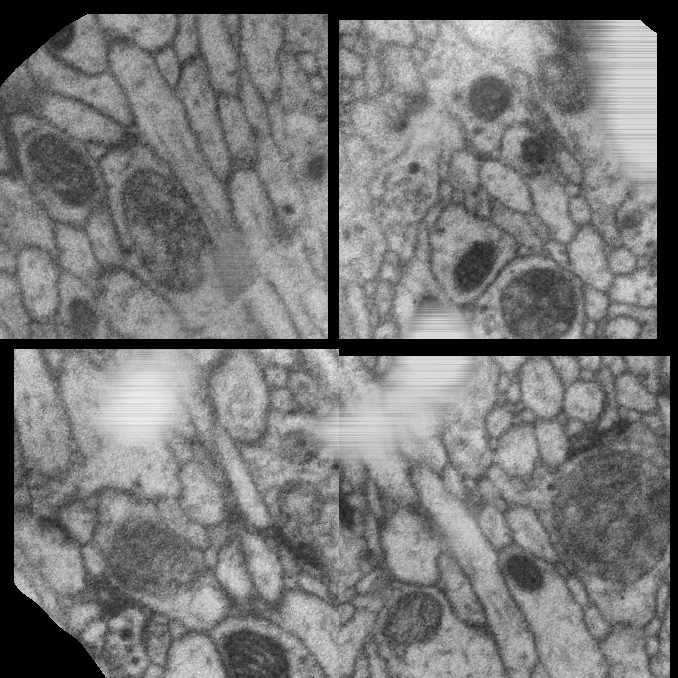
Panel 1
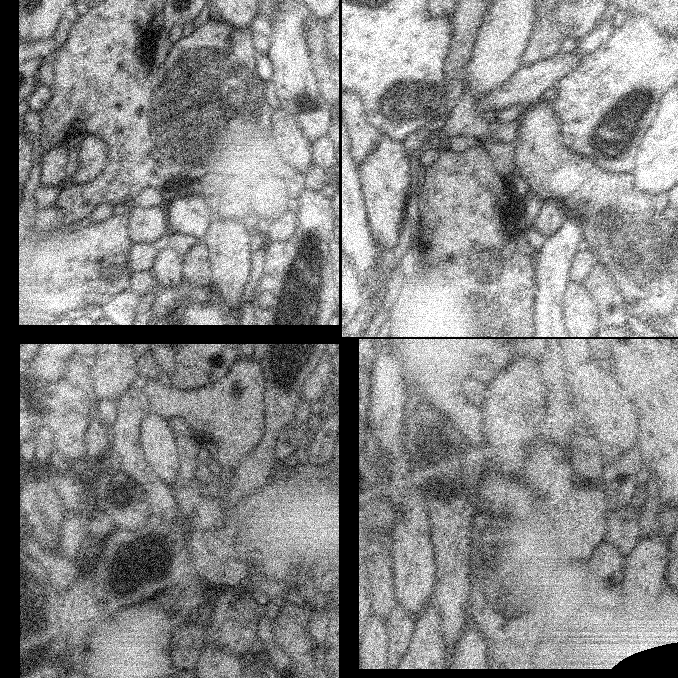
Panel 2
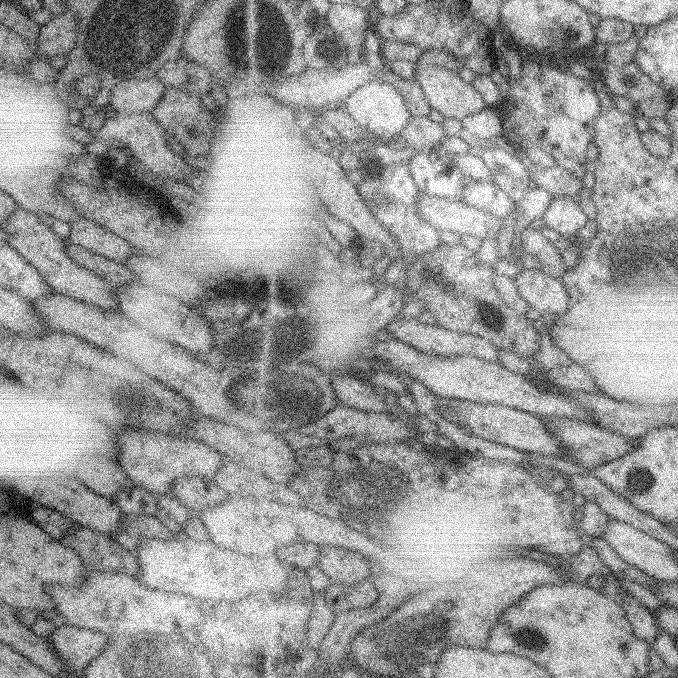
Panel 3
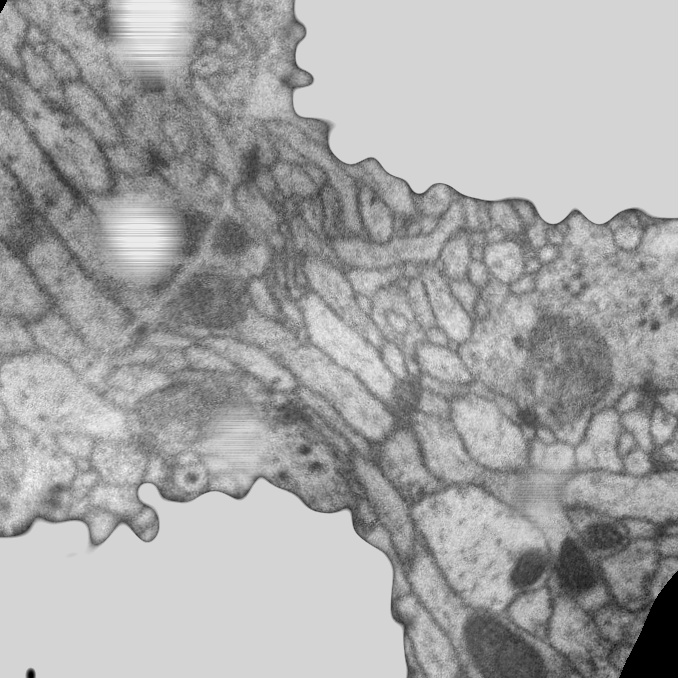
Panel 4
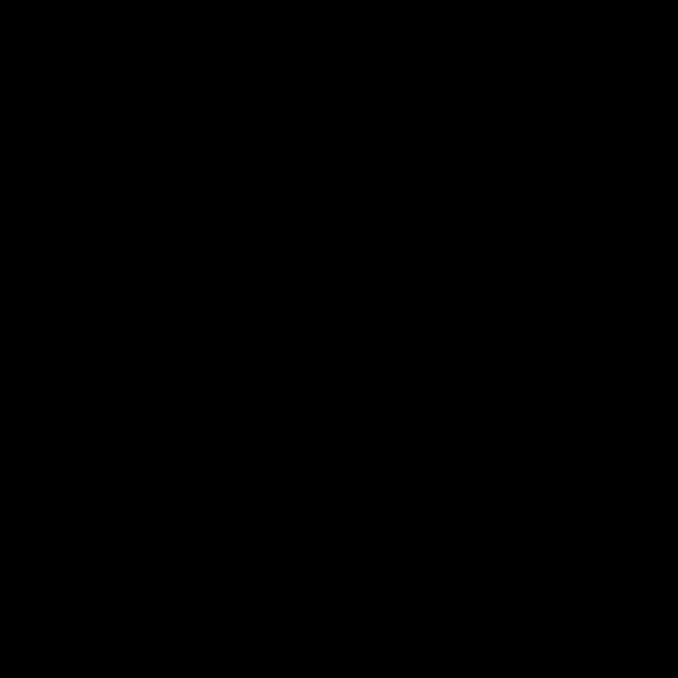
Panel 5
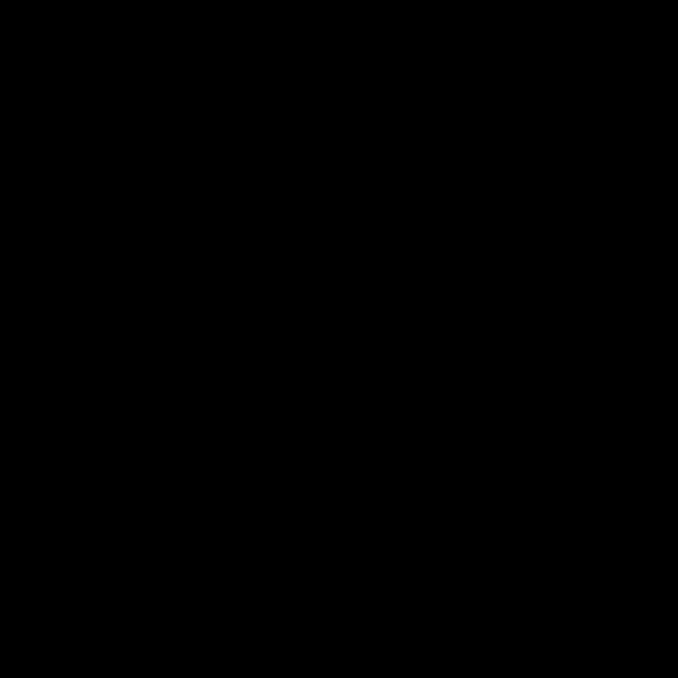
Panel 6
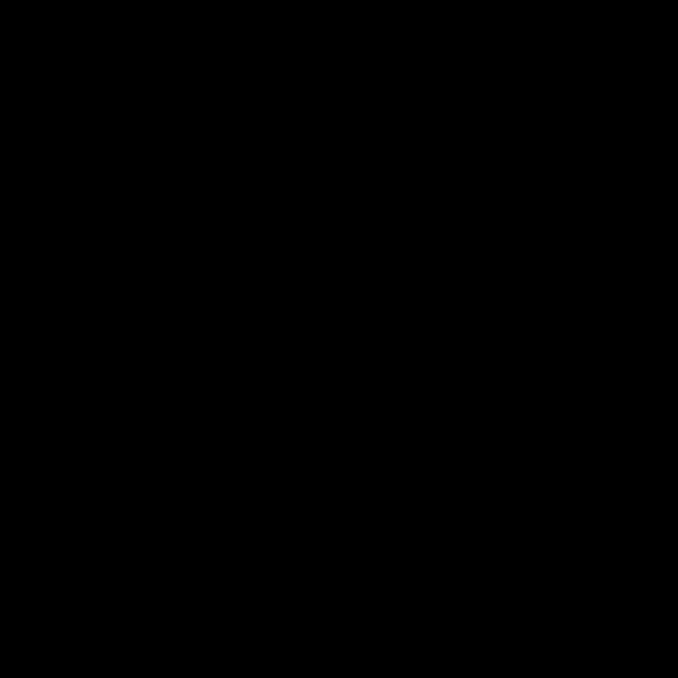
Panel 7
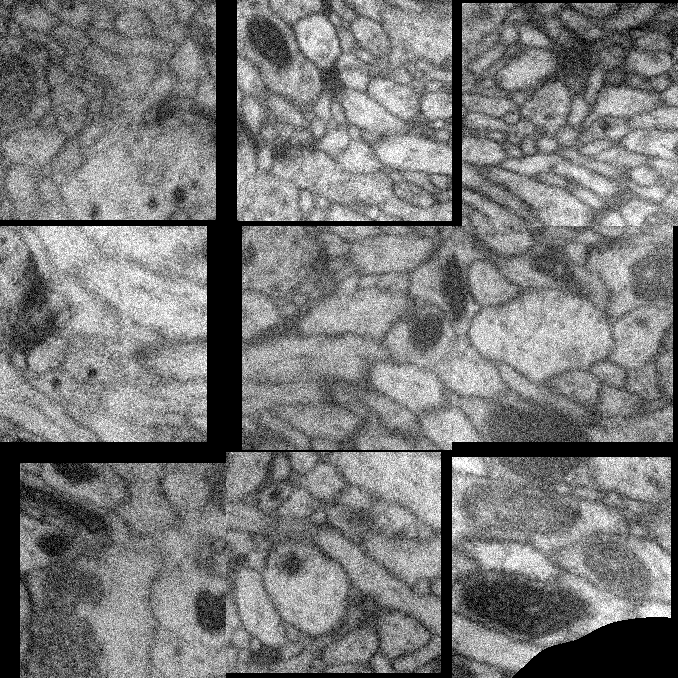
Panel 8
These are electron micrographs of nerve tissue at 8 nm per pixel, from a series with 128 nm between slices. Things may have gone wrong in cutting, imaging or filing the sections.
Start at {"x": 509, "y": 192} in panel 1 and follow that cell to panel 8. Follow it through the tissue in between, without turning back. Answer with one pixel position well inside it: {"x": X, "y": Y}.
{"x": 319, "y": 39}

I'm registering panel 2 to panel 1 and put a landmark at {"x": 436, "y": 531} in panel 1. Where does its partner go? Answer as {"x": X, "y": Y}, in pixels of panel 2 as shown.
{"x": 354, "y": 166}

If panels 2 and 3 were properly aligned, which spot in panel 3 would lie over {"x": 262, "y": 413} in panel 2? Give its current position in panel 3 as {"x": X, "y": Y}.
{"x": 387, "y": 231}

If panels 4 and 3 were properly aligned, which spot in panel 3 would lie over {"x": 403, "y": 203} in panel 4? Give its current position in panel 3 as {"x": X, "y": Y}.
{"x": 448, "y": 217}

